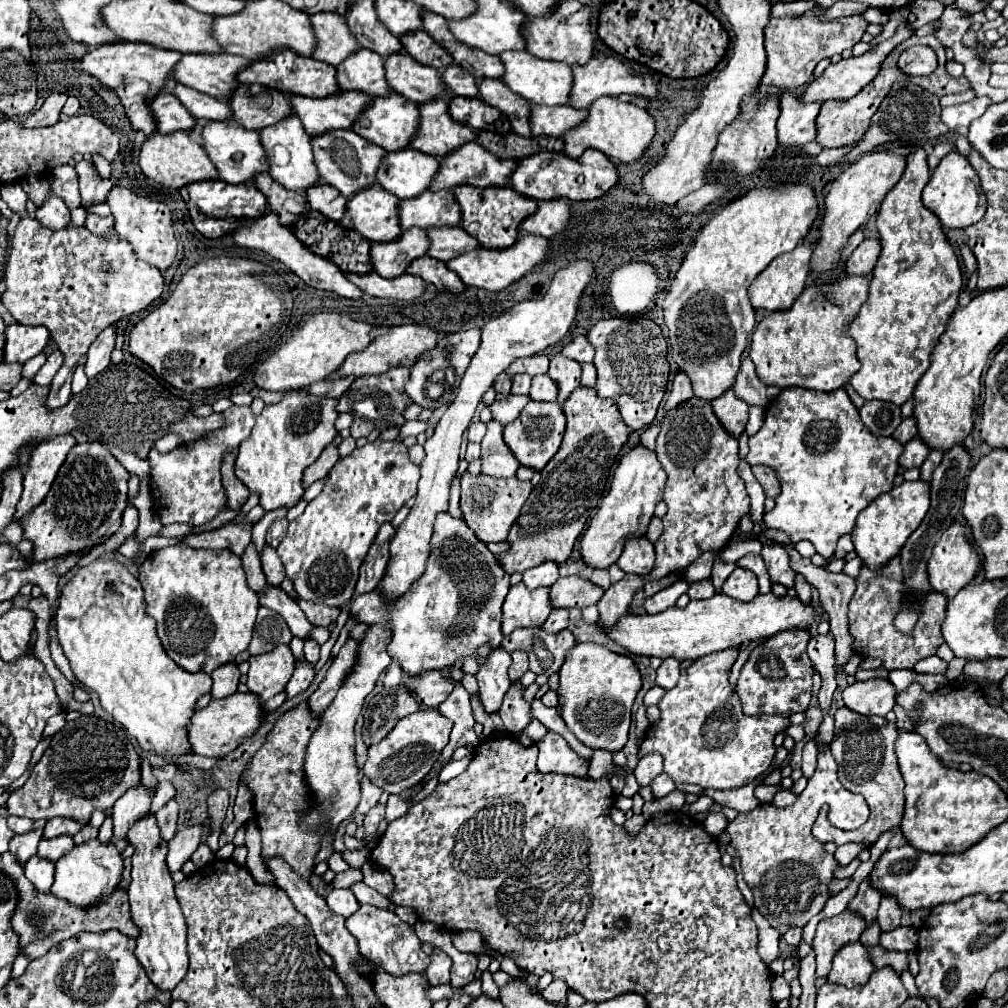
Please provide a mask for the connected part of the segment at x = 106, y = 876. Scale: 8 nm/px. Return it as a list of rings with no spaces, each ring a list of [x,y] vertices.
[[[97,839],[91,843],[75,845],[71,853],[63,855],[55,865],[55,883],[51,887],[51,893],[57,899],[63,899],[71,905],[79,907],[91,907],[99,901],[105,901],[119,885],[123,873],[123,857],[115,849],[113,843],[99,843]]]

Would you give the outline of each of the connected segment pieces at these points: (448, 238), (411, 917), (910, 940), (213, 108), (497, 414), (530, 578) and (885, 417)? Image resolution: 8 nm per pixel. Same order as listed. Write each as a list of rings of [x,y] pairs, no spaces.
[[[459,225],[455,227],[429,227],[427,229],[429,237],[429,257],[435,257],[439,261],[453,259],[455,255],[461,255],[465,251],[471,251],[479,247],[479,243],[467,235]]]
[[[397,906],[395,909],[395,913],[402,921],[408,923],[411,926],[414,926],[418,921],[418,917],[415,911],[413,911],[413,909],[411,909],[410,907]]]
[[[897,927],[881,933],[879,941],[885,949],[893,951],[909,951],[917,947],[917,929],[915,927]]]
[[[181,83],[175,85],[173,93],[193,117],[203,117],[203,119],[229,119],[231,117],[231,109],[227,107],[227,103],[207,93],[189,89]]]
[[[507,395],[501,401],[493,401],[491,405],[491,415],[495,421],[507,425],[511,421],[515,421],[519,417],[519,413],[523,411],[523,407],[529,403],[531,399],[527,399],[525,395]]]
[[[545,561],[543,565],[537,565],[533,569],[527,569],[523,573],[523,583],[529,589],[537,587],[549,587],[559,579],[559,565],[555,561]]]
[[[865,401],[861,407],[861,421],[869,427],[871,433],[875,435],[893,435],[897,425],[903,421],[901,409],[895,407],[893,403],[887,401]]]

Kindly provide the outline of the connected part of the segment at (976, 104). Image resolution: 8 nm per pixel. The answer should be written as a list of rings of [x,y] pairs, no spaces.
[[[975,97],[973,101],[969,103],[961,103],[961,105],[955,105],[955,107],[945,107],[941,111],[941,121],[951,129],[951,131],[957,131],[957,129],[965,129],[971,125],[973,119],[981,117],[987,107],[991,105],[991,99],[989,97]]]

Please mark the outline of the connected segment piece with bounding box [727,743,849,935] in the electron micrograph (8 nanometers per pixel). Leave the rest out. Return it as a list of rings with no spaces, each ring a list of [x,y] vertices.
[[[823,743],[821,751],[819,751],[819,765],[815,769],[815,773],[809,777],[809,783],[805,787],[805,791],[801,793],[801,797],[791,805],[791,807],[773,807],[773,805],[759,805],[749,813],[739,813],[727,827],[727,833],[731,835],[731,845],[733,849],[739,853],[741,859],[741,871],[743,871],[743,879],[745,883],[753,889],[753,899],[755,899],[755,907],[759,907],[761,915],[769,921],[771,927],[775,927],[781,935],[787,933],[791,927],[805,927],[807,921],[821,913],[829,895],[829,881],[835,879],[835,869],[839,869],[841,865],[837,863],[837,859],[833,855],[829,855],[823,845],[811,835],[811,825],[817,819],[817,809],[821,809],[823,803],[829,801],[841,801],[841,799],[849,799],[847,789],[839,783],[837,779],[837,763],[831,755],[829,743]]]

